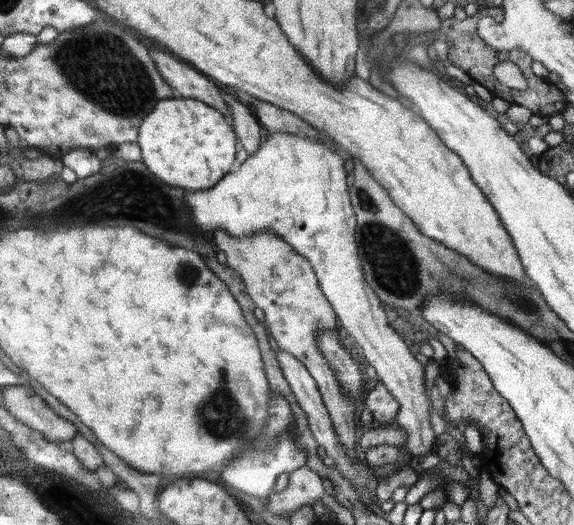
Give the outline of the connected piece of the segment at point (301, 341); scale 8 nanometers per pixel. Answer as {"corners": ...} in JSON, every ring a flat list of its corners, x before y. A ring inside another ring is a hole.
{"corners":[[218,228,214,230,211,239,225,253,227,257,225,264,241,276,255,306,264,312,264,324,270,337,277,341,279,349,296,357,313,376,324,406,332,418,332,424,348,456,362,458,356,444,356,426,353,416,356,405,350,402,348,394,344,394,340,380,334,376,334,368,328,364,326,356,318,348,320,333,337,331,339,324,336,323,337,317,332,305,328,303,320,289,310,261,298,254,290,243,270,228,235,239,228,232]]}

